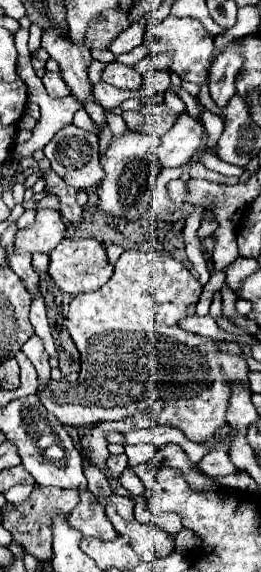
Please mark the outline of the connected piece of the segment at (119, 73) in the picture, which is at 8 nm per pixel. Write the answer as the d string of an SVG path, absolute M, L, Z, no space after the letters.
M111 62L103 70L103 80L115 88L125 88L125 90L137 90L141 86L141 74L127 64L121 62Z

